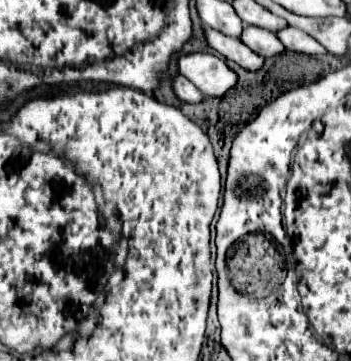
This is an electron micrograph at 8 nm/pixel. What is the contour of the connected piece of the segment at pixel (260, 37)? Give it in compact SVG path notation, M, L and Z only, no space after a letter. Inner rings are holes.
M253 25L245 27L245 31L241 35L241 41L247 47L251 47L257 55L263 55L263 57L281 55L285 51L285 45L281 45L281 41L275 33L269 33L269 31L253 27Z

